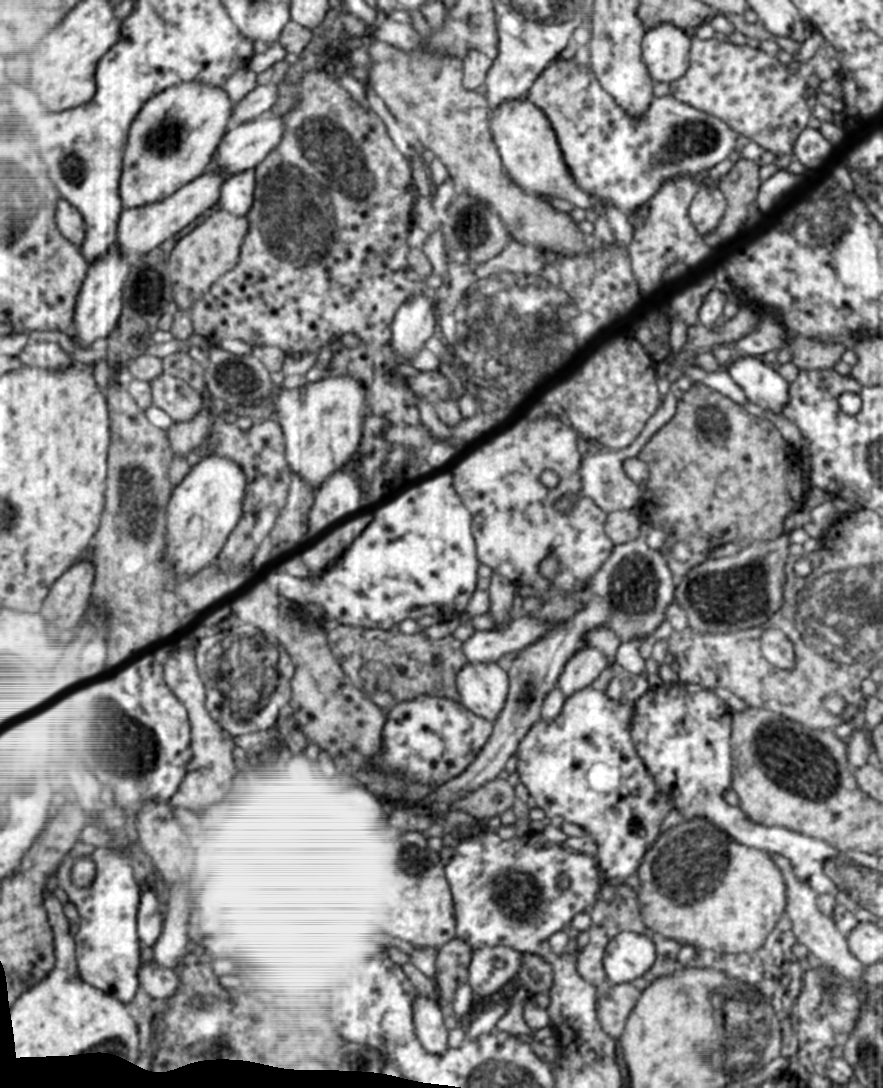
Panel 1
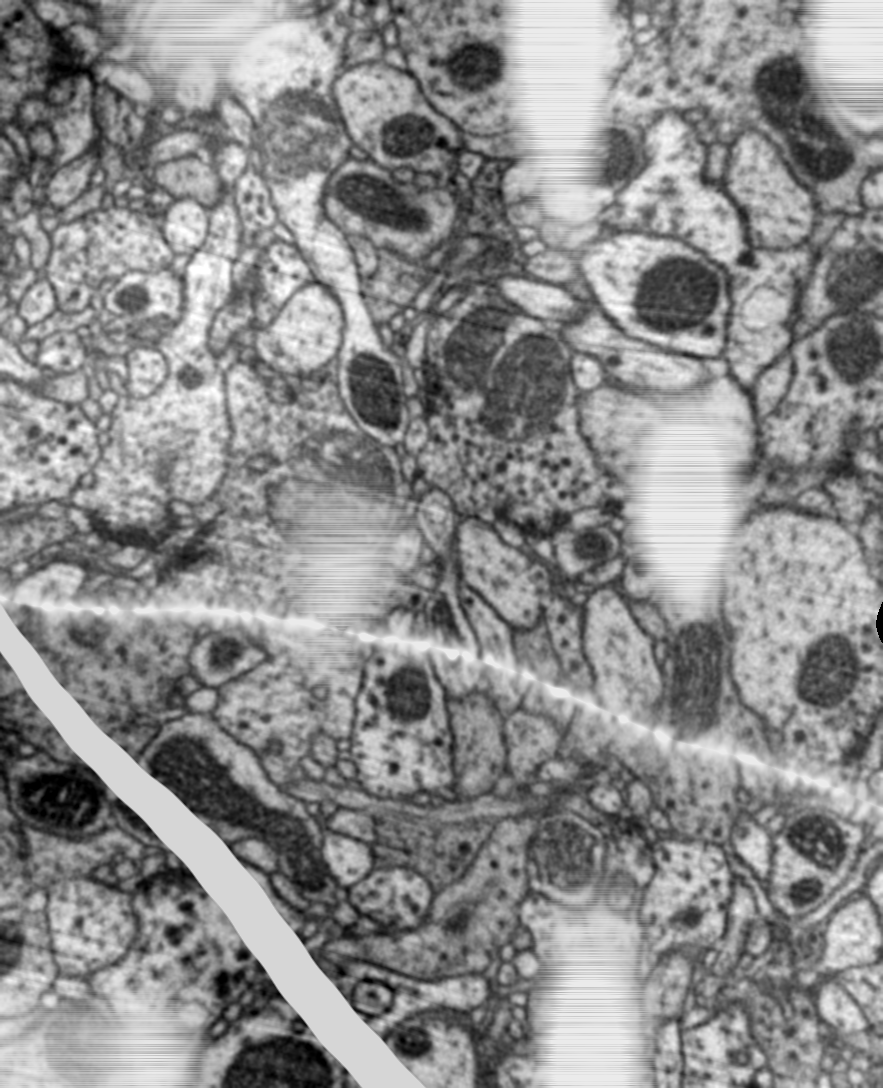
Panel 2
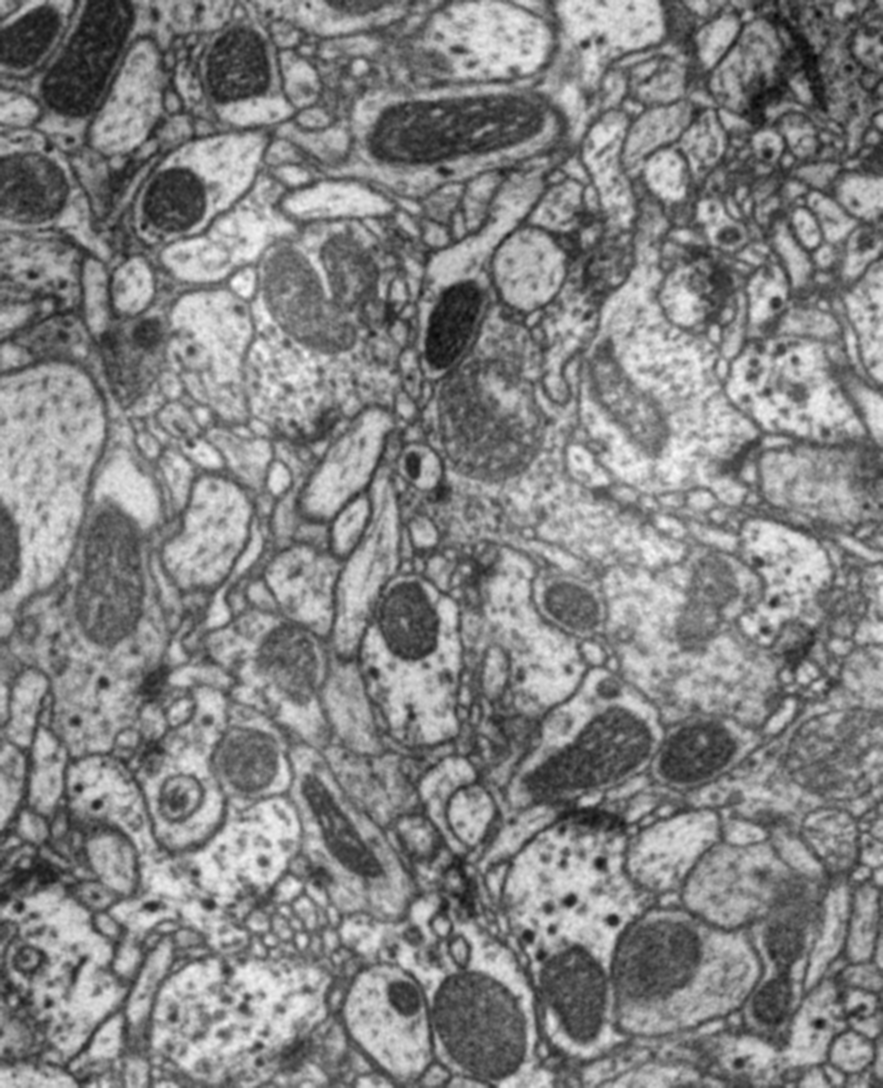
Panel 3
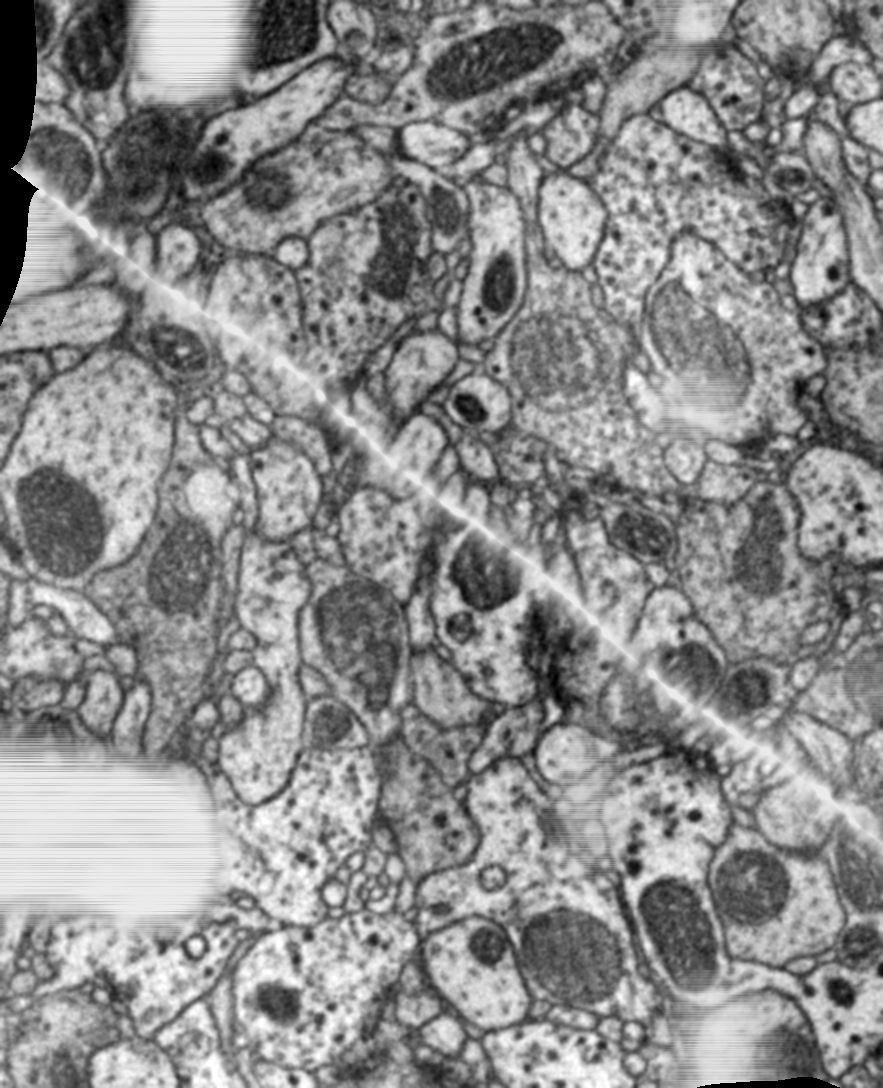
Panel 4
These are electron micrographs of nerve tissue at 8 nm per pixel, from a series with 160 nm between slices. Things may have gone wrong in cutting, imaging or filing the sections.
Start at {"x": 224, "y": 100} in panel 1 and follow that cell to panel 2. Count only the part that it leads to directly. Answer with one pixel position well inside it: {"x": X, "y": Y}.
{"x": 662, "y": 294}

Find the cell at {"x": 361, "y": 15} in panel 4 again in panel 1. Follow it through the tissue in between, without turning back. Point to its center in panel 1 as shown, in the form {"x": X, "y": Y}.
{"x": 310, "y": 5}

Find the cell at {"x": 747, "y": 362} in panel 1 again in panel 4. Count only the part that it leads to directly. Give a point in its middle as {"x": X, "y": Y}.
{"x": 849, "y": 506}

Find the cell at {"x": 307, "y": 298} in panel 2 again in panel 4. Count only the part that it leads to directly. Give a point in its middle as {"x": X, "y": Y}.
{"x": 575, "y": 219}

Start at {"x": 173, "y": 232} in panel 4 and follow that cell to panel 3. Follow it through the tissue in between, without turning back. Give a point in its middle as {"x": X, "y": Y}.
{"x": 132, "y": 283}

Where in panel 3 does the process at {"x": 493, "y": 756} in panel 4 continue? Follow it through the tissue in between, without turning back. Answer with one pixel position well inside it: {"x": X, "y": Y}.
{"x": 434, "y": 791}

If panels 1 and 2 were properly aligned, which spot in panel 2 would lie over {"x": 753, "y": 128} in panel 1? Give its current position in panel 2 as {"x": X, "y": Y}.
{"x": 99, "y": 288}

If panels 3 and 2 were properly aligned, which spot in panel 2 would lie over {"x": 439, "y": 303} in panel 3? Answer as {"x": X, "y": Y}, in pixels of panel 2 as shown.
{"x": 390, "y": 378}

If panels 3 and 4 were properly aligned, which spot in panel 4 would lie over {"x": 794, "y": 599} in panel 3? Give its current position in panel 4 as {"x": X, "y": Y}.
{"x": 843, "y": 519}

